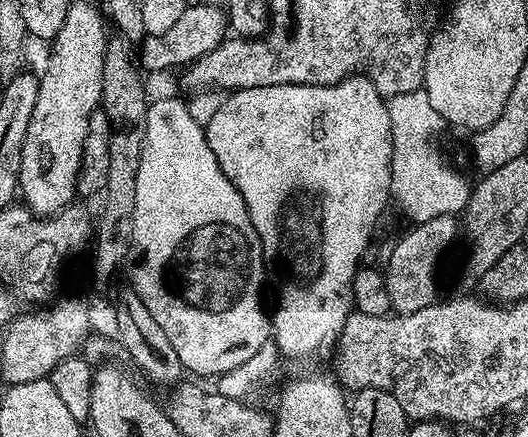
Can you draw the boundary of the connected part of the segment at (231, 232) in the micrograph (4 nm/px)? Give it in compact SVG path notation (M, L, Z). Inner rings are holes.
M153 99L147 109L147 129L143 141L143 157L139 161L139 177L135 184L135 215L132 250L137 255L137 264L133 267L132 290L147 305L147 313L150 319L156 321L167 333L167 341L179 353L179 361L186 372L194 371L197 375L210 375L216 377L235 369L237 365L243 365L258 349L263 346L263 341L271 338L271 319L261 308L261 278L265 275L267 260L265 250L261 247L259 233L255 233L255 225L251 225L251 217L247 213L247 205L231 185L231 181L223 173L215 153L211 153L211 145L205 136L204 126L196 122L188 112L188 102L181 99Z

